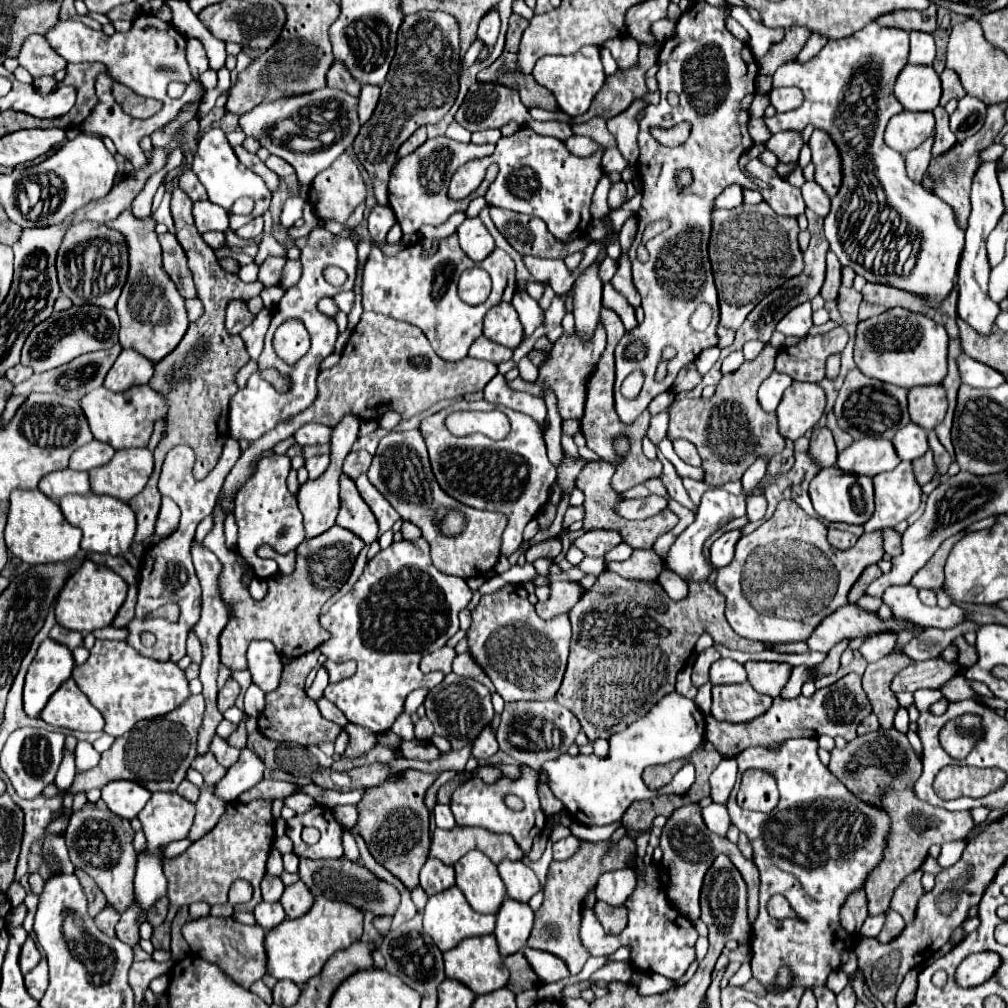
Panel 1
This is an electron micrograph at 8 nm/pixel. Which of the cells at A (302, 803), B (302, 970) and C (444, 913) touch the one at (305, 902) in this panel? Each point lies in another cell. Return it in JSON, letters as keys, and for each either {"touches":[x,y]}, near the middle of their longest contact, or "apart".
{"A":"apart","B":{"touches":[304,913]},"C":"apart"}

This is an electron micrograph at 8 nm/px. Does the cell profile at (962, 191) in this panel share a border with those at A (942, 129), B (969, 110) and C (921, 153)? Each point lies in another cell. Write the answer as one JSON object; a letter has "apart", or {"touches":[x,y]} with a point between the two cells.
{"A":{"touches":[945,150]},"B":{"touches":[980,127]},"C":{"touches":[928,165]}}

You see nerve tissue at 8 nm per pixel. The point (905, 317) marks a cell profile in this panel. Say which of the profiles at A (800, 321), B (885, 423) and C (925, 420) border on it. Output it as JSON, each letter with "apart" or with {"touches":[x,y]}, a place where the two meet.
{"A":"apart","B":{"touches":[880,380]},"C":{"touches":[924,385]}}

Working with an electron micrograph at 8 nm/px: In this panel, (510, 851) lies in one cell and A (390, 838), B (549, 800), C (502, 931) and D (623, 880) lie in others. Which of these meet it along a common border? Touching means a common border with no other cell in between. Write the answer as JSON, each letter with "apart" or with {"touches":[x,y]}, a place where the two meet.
{"A":{"touches":[429,846]},"B":"apart","C":"apart","D":"apart"}

